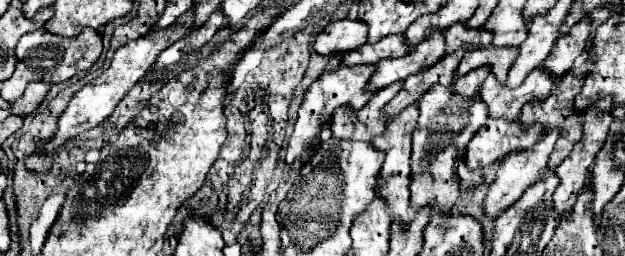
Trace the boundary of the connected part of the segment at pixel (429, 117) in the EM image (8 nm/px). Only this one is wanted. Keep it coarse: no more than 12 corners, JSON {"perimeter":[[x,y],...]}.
{"perimeter":[[436,85],[418,101],[410,205],[460,199],[456,163],[488,109]]}

